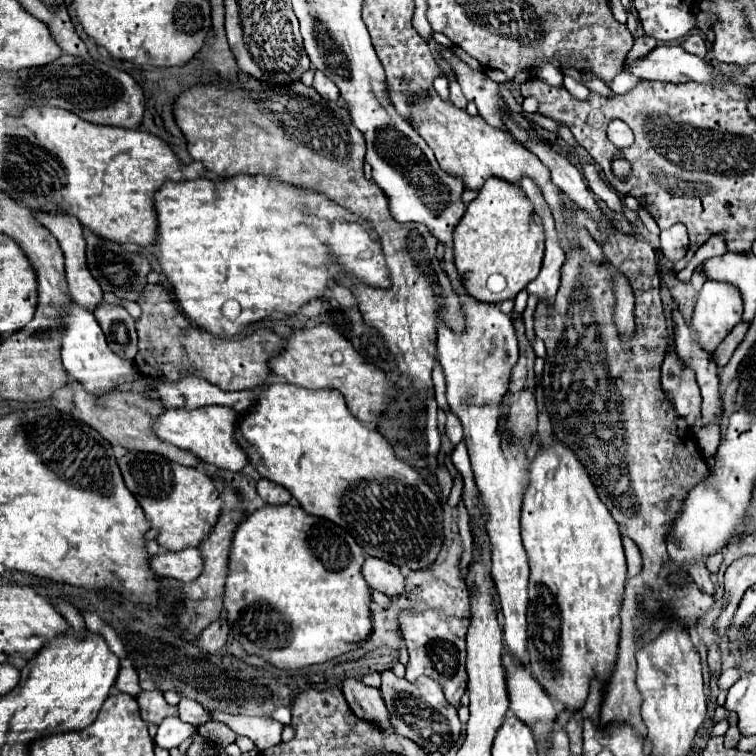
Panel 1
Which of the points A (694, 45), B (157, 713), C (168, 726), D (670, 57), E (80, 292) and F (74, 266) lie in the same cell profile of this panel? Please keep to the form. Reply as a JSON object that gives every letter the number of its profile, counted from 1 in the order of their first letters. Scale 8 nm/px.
{"A":1,"B":2,"C":3,"D":4,"E":5,"F":5}

